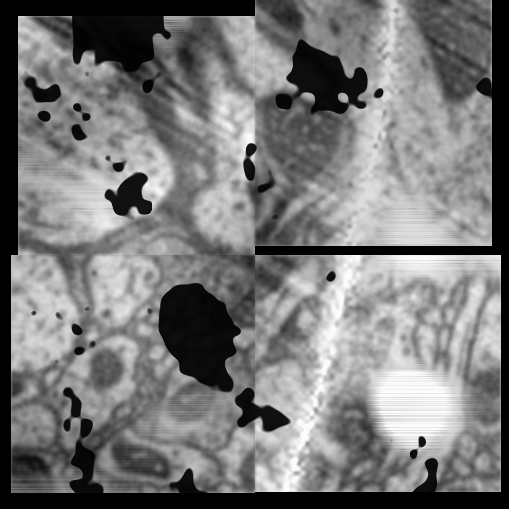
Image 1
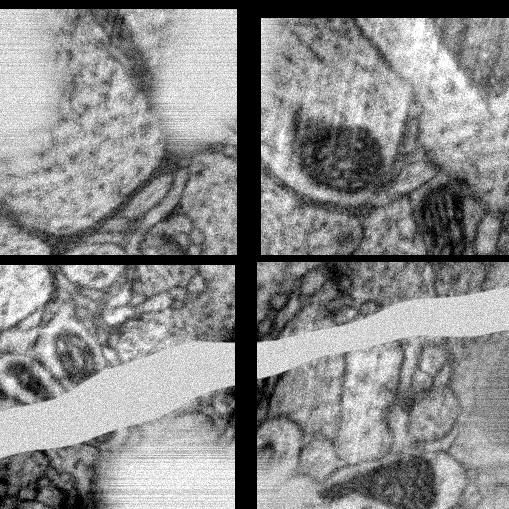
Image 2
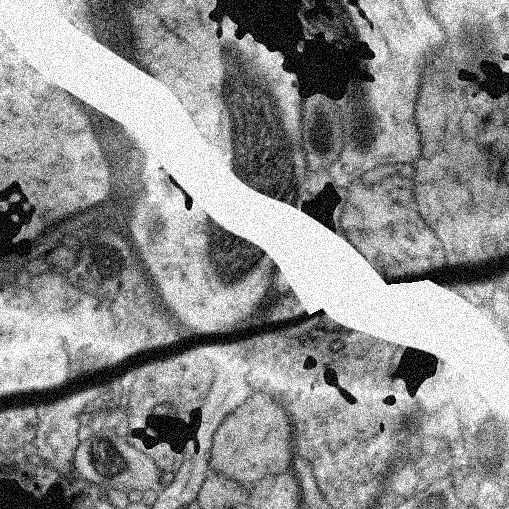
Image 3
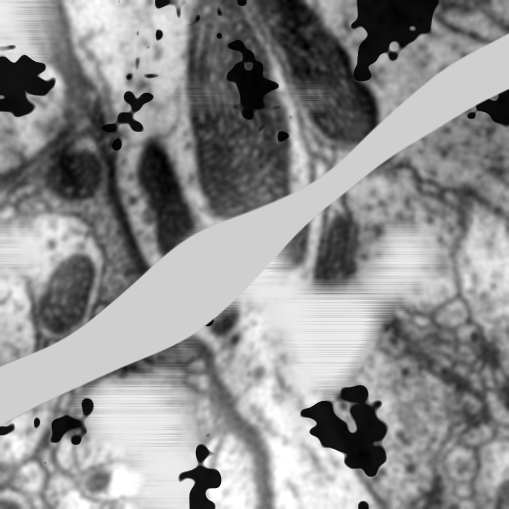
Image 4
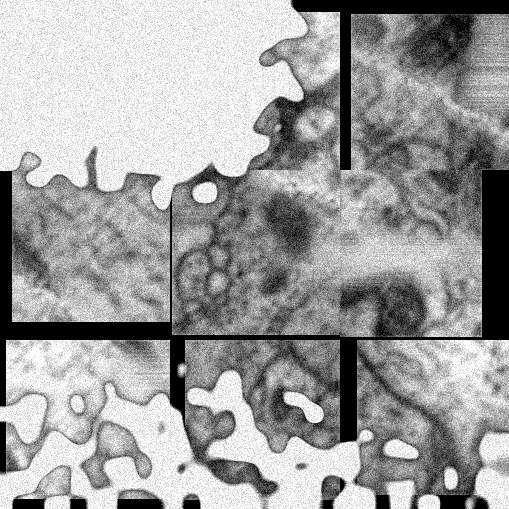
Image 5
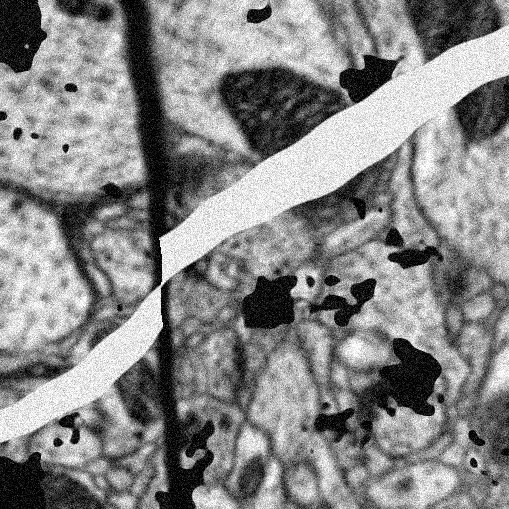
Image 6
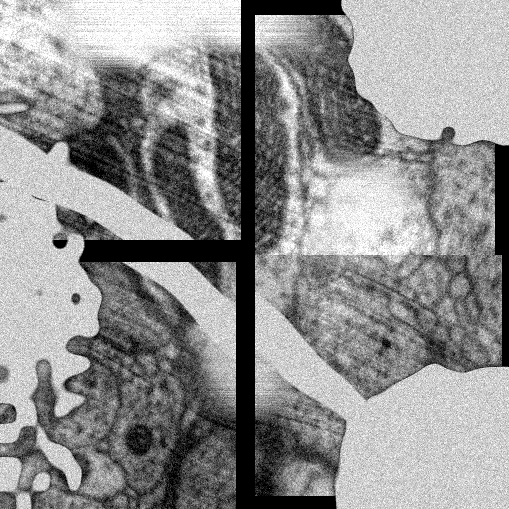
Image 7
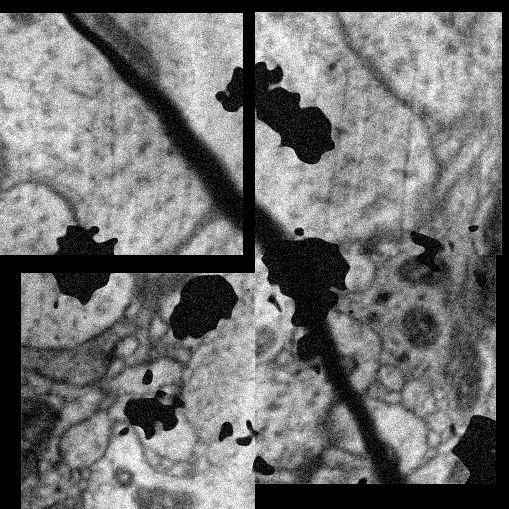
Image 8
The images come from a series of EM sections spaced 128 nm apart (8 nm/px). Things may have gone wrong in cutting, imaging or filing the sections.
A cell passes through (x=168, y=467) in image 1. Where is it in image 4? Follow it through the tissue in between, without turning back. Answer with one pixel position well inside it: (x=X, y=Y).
(x=119, y=479)

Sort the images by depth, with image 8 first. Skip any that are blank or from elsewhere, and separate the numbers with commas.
8, 5, 2, 6, 1, 3, 7, 4

